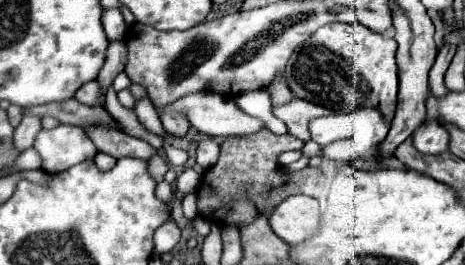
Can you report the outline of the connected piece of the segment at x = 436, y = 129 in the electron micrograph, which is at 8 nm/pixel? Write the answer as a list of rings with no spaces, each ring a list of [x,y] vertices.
[[[424,121],[420,127],[410,135],[412,147],[420,153],[444,153],[448,149],[448,133],[438,121]]]

